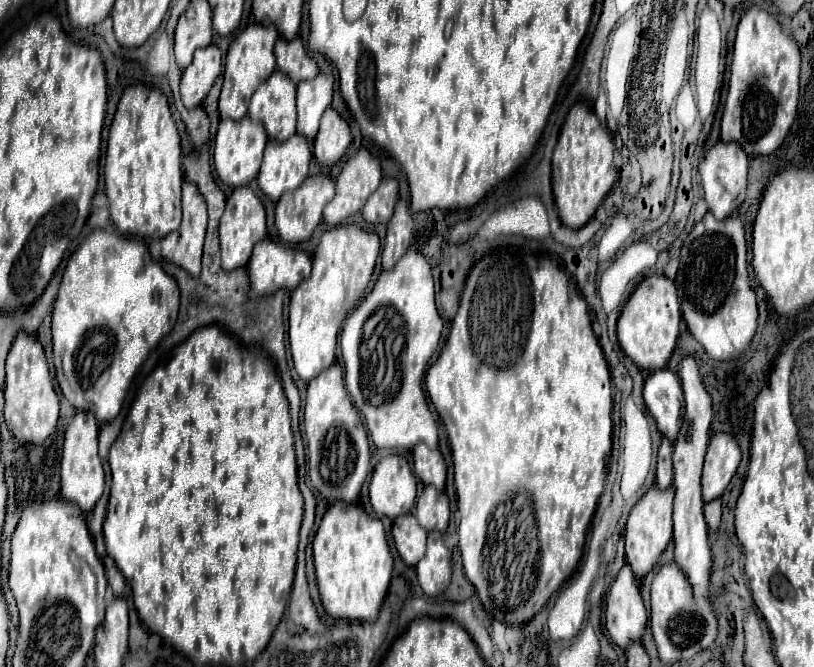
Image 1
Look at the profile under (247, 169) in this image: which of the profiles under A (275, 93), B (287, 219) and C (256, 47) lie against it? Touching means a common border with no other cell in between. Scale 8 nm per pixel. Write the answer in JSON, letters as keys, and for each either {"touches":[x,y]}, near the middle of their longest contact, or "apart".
{"A":{"touches":[261,123]},"B":"apart","C":{"touches":[233,119]}}

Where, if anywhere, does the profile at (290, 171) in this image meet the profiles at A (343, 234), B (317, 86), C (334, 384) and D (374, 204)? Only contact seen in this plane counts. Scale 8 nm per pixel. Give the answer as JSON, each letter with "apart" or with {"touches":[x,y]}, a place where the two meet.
{"A":"apart","B":{"touches":[304,137]},"C":"apart","D":"apart"}

